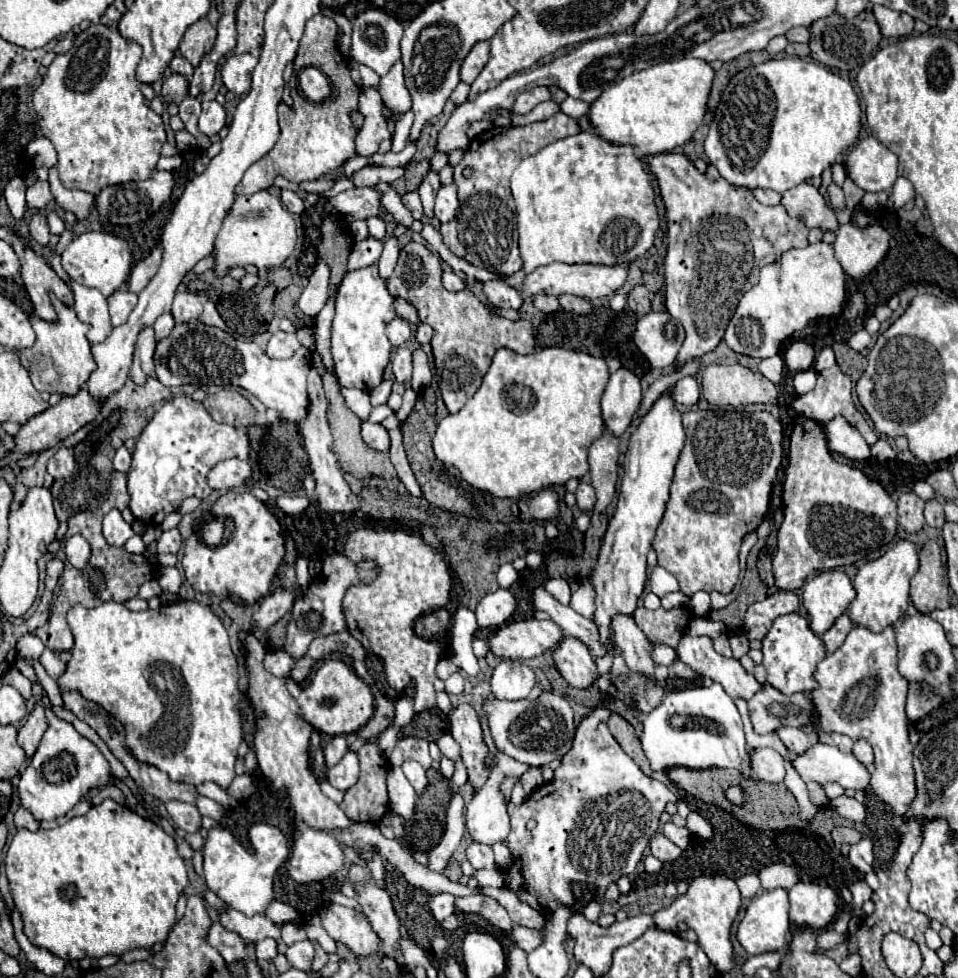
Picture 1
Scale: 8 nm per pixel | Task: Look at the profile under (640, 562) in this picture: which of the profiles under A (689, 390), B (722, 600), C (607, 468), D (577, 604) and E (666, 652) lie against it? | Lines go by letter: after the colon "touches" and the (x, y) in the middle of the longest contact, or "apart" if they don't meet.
A: touches (673, 396)
B: apart
C: touches (619, 466)
D: touches (595, 596)
E: apart

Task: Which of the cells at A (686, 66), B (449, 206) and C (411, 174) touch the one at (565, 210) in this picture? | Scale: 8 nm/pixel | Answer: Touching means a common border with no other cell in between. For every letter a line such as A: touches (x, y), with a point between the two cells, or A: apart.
A: touches (616, 144)
B: apart
C: apart

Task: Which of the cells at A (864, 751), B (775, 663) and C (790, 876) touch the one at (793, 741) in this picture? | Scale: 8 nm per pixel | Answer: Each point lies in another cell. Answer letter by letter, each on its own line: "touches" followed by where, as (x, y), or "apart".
A: apart
B: apart
C: apart

